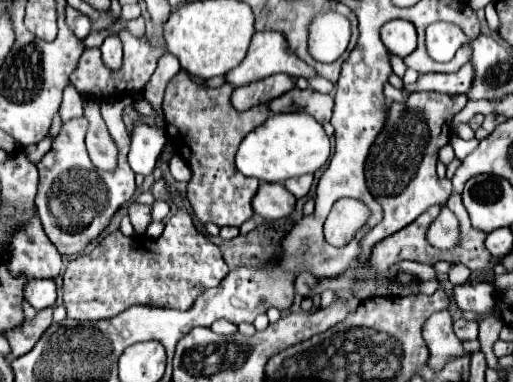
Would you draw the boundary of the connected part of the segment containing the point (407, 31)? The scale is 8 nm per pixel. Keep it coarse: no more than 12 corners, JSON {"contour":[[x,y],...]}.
{"contour":[[404,19],[380,29],[382,43],[402,59],[416,49],[416,29]]}

